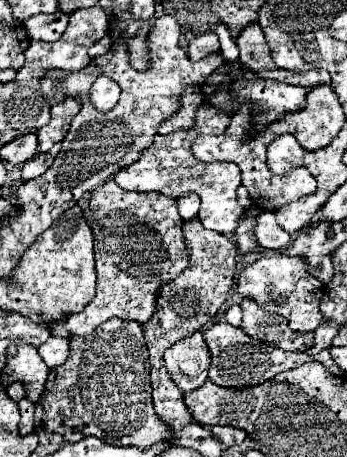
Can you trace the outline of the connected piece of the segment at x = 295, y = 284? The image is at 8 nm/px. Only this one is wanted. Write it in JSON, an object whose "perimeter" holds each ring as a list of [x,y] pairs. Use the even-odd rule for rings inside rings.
{"perimeter":[[[282,251],[270,253],[258,261],[254,261],[252,265],[248,265],[240,277],[238,277],[238,289],[236,293],[240,297],[250,297],[254,301],[258,301],[268,313],[278,313],[282,317],[288,319],[290,329],[306,333],[306,331],[314,331],[320,321],[320,297],[322,297],[324,285],[322,281],[318,281],[318,277],[310,275],[310,271],[306,269],[306,259],[304,257],[292,257],[286,255]]]}

